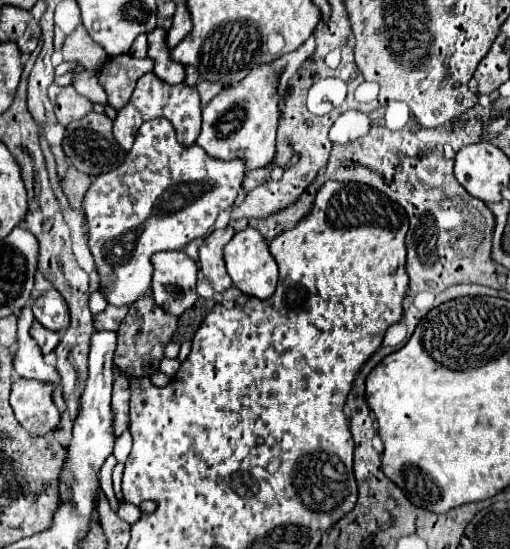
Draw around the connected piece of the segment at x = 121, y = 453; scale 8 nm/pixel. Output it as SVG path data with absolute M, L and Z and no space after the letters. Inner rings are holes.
M126 430L119 438L117 438L113 449L113 455L117 461L127 460L132 449L132 443L133 439L129 430Z

